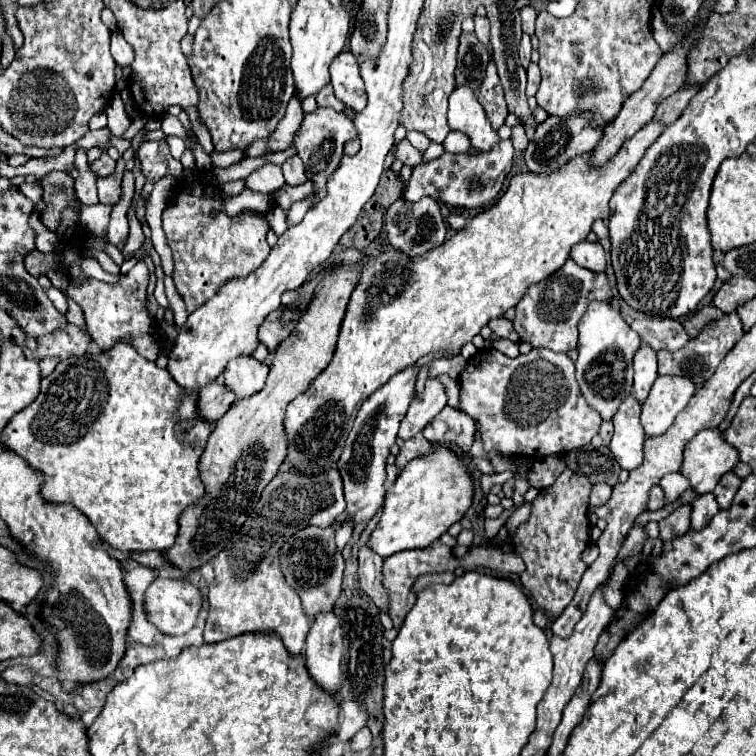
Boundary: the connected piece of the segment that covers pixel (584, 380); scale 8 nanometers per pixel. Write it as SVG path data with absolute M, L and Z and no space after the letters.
M593 303L579 323L579 359L577 383L589 407L593 407L603 421L611 421L617 407L631 395L633 387L633 355L639 349L639 335L625 323L625 319L607 303Z

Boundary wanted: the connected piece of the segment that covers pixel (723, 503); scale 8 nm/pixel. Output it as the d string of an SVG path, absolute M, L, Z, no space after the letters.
M729 471L729 473L725 473L721 477L721 483L717 483L717 487L713 491L717 495L717 503L719 503L721 509L725 509L725 507L731 505L733 497L735 497L735 493L739 489L739 485L741 485L741 479L733 471Z

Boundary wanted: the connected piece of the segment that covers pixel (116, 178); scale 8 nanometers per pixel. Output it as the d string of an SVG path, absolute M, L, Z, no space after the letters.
M119 159L117 161L117 169L111 177L103 177L97 181L97 189L99 189L99 201L101 203L109 203L115 205L119 201L121 195L121 177L125 171L125 161Z

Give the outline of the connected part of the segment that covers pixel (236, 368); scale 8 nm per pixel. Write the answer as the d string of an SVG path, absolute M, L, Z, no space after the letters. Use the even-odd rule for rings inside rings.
M239 355L229 361L223 371L223 381L237 393L237 399L257 393L267 379L269 365L257 361L253 355Z

